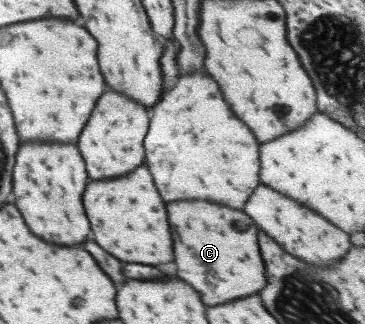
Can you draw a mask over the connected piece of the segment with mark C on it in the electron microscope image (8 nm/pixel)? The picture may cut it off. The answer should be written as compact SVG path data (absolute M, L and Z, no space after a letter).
M176 201L166 205L172 231L176 277L186 281L204 305L222 305L262 291L264 265L256 245L256 225L240 211L206 201Z

